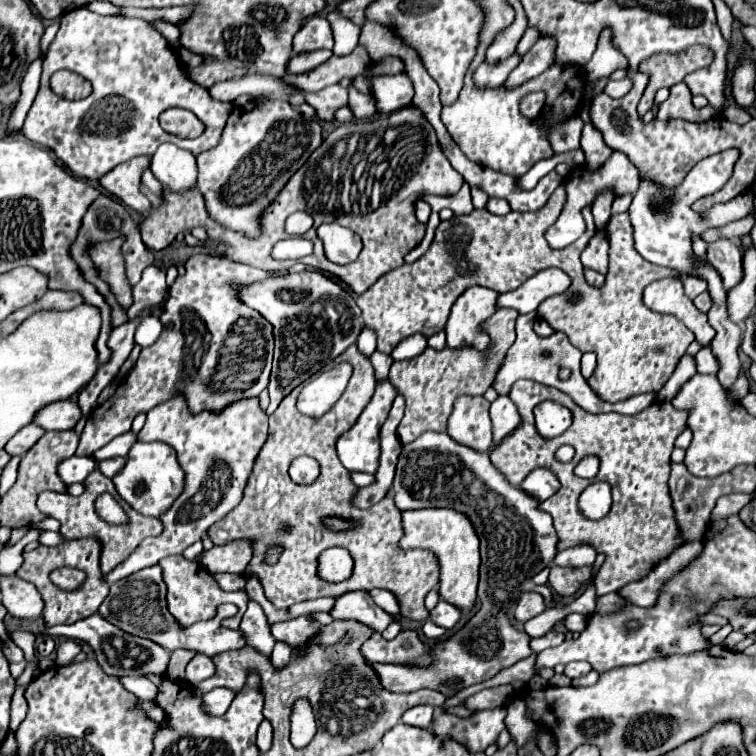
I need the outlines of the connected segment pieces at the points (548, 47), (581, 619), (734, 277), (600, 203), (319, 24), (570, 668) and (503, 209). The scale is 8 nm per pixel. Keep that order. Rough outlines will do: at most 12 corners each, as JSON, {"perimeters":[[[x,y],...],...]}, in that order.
{"perimeters":[[[538,39],[504,83],[508,91],[542,75],[552,63],[552,39]],[[572,613],[564,624],[572,632],[582,632],[587,616]],[[728,239],[708,243],[708,263],[724,289],[742,279],[742,251]],[[604,189],[592,203],[596,229],[604,229],[614,201]],[[312,17],[294,35],[294,51],[332,49],[332,27]],[[584,661],[566,665],[564,675],[570,679],[586,675],[592,667]],[[488,199],[486,209],[494,215],[510,211],[504,199]]]}

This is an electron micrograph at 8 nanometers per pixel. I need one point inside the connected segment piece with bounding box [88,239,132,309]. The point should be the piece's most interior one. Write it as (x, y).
(106, 256)

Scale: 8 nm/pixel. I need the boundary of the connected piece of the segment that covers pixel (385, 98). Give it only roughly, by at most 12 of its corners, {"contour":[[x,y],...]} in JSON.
{"contour":[[374,75],[376,113],[390,115],[412,103],[408,75]]}

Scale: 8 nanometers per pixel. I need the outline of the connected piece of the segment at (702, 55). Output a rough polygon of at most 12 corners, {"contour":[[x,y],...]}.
{"contour":[[706,45],[680,53],[656,53],[639,64],[650,83],[638,115],[652,109],[660,87],[680,83],[684,75],[708,67],[714,53]]}

